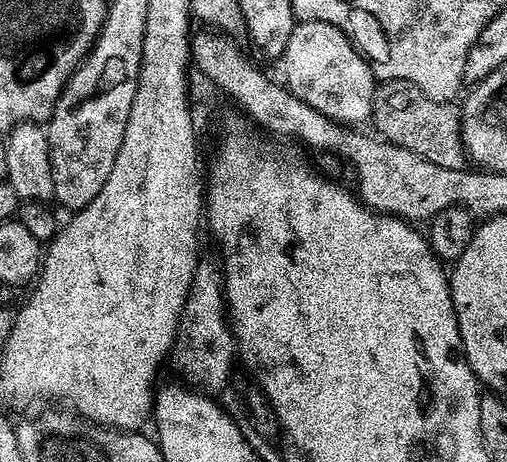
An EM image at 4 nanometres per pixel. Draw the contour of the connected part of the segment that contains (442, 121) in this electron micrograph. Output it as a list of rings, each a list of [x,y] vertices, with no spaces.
[[[405,80],[380,82],[374,88],[372,124],[386,141],[449,170],[464,168],[467,158],[461,139],[461,111],[454,102],[431,100]]]

